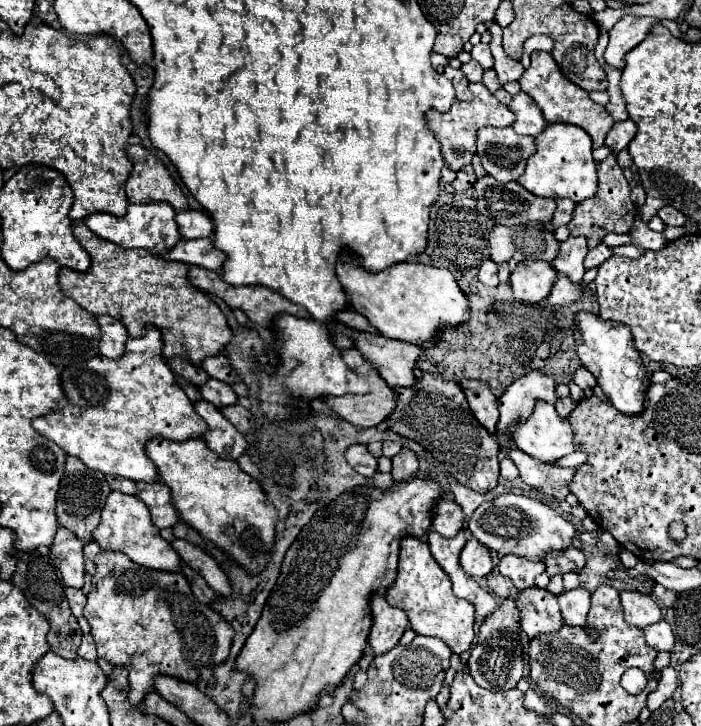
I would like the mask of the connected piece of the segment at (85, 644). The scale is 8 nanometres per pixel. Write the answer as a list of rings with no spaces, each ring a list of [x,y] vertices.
[[[84,635],[82,637],[82,645],[78,649],[78,655],[82,659],[88,659],[88,661],[96,661],[98,659],[98,655],[96,655],[96,643],[94,643],[92,635]]]

